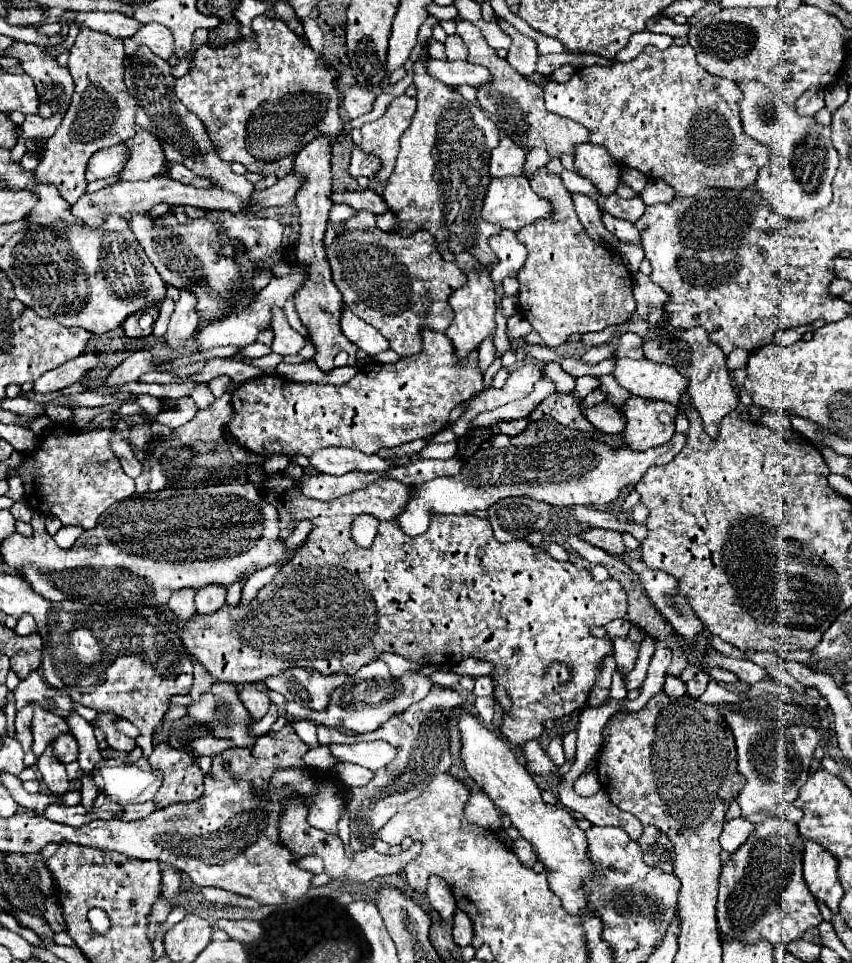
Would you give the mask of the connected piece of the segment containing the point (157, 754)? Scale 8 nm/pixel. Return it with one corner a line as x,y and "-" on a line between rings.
159,743
149,755
153,769
163,771
163,785
157,791
157,805
167,807
179,801
195,801
203,793
203,771
193,755
183,749
173,749
169,743

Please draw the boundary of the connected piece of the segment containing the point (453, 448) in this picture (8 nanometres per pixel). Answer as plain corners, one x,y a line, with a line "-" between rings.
449,441
449,443
427,443
421,451
419,457
421,459
449,459
457,453
457,443

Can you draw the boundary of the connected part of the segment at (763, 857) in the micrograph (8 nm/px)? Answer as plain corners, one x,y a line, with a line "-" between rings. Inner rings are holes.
773,817
765,823
759,823
755,837
745,841
731,855
731,861
723,865
717,901
719,933
741,937
743,941
765,939
773,945
779,945
799,939
809,927
817,927
823,917
803,879
801,859
803,839
795,823
783,817

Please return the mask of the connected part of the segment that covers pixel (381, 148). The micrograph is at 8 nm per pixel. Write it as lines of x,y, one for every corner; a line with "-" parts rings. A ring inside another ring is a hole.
401,95
391,101
385,115
373,123
365,123
361,127
363,141
359,149
367,155
375,155
381,161
379,171
375,173
377,181
387,181
393,173
397,151
399,151
399,137
409,127
409,121
417,109
415,97

